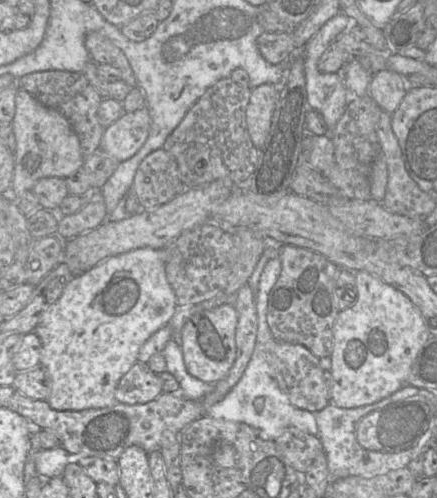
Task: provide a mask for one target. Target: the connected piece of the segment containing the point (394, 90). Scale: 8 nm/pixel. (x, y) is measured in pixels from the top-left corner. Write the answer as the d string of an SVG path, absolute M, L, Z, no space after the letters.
M382 70L373 75L368 95L382 111L392 114L408 90L401 75L391 70Z

